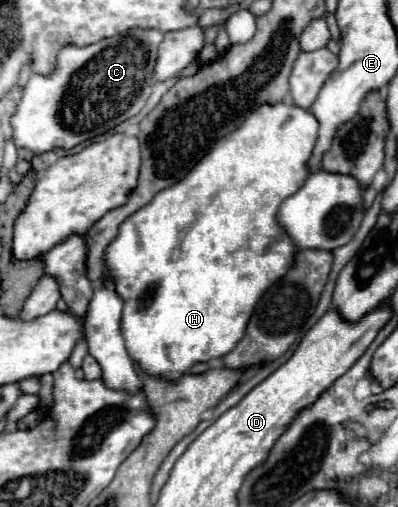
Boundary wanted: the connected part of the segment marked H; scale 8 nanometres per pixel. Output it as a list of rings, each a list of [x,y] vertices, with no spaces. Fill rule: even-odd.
[[[265,104],[265,108],[257,108],[257,112],[253,112],[253,116],[249,116],[249,120],[245,120],[245,124],[241,124],[241,128],[237,128],[237,132],[233,132],[233,136],[225,136],[225,140],[221,140],[221,144],[217,144],[217,148],[213,148],[213,152],[209,152],[209,156],[205,156],[205,160],[199,160],[197,168],[193,168],[193,172],[189,172],[189,176],[185,176],[185,180],[177,182],[171,188],[161,190],[145,208],[137,210],[133,216],[129,216],[119,226],[115,240],[105,250],[103,266],[105,266],[105,276],[115,284],[115,292],[121,296],[121,300],[125,304],[123,316],[121,316],[121,332],[125,338],[127,352],[139,364],[139,368],[143,372],[157,376],[161,380],[179,380],[183,374],[189,372],[189,368],[193,364],[209,362],[213,358],[225,356],[241,340],[241,336],[245,334],[249,316],[253,314],[253,308],[257,306],[257,300],[261,298],[265,288],[269,288],[269,284],[273,284],[273,280],[279,280],[289,270],[289,264],[293,264],[293,256],[297,250],[293,248],[293,240],[289,240],[289,236],[285,236],[285,232],[281,232],[281,226],[275,220],[277,204],[281,204],[281,200],[285,200],[285,196],[291,196],[293,192],[297,192],[297,188],[301,188],[301,180],[305,180],[309,176],[307,160],[313,152],[313,144],[317,140],[317,130],[319,130],[317,118],[309,110],[303,110],[297,106],[287,106],[287,104],[277,104],[277,106],[269,108],[269,104]]]

